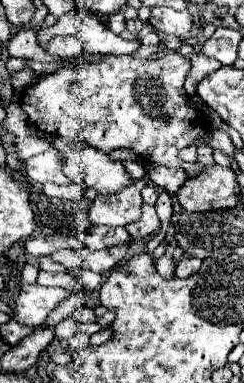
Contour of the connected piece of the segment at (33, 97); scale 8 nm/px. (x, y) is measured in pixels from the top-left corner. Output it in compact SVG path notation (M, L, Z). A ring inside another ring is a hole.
M169 53L159 59L103 55L97 63L57 71L37 85L27 87L19 105L39 131L83 139L103 153L121 147L131 149L151 163L183 169L191 179L199 169L213 165L213 149L203 143L207 137L203 113L187 103L183 83L189 69L191 61L179 53ZM189 145L197 145L199 161L179 163L177 153Z

